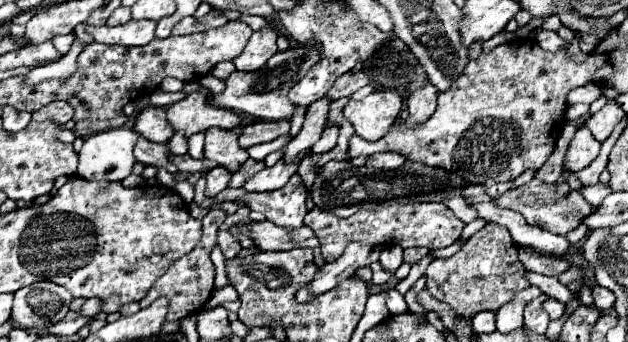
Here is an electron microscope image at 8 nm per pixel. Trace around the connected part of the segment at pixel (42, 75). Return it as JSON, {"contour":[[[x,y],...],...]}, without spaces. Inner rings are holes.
{"contour":[[[76,38],[73,41],[73,47],[69,49],[69,53],[65,53],[59,61],[55,63],[49,63],[49,65],[43,65],[43,67],[35,67],[27,77],[25,77],[25,83],[27,85],[35,85],[35,83],[41,83],[41,81],[47,81],[47,79],[67,79],[75,73],[75,61],[77,57],[83,51],[84,46],[79,43],[79,39]]]}

